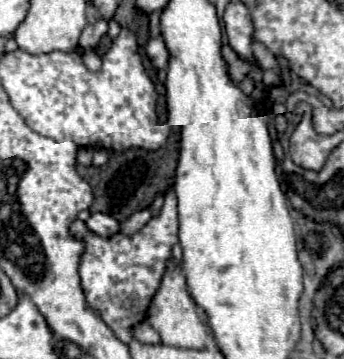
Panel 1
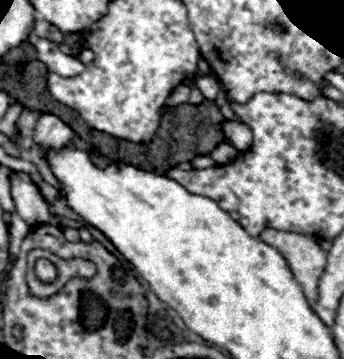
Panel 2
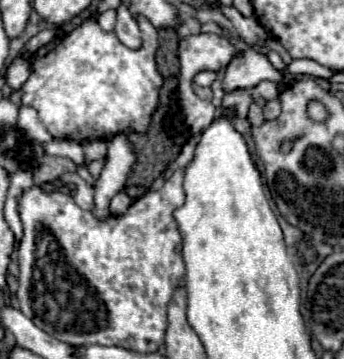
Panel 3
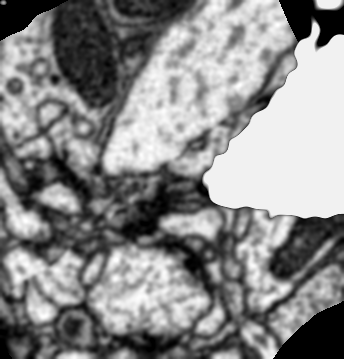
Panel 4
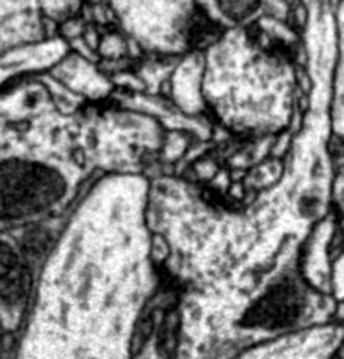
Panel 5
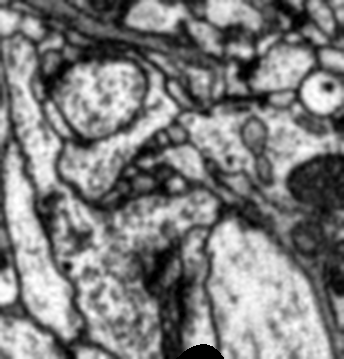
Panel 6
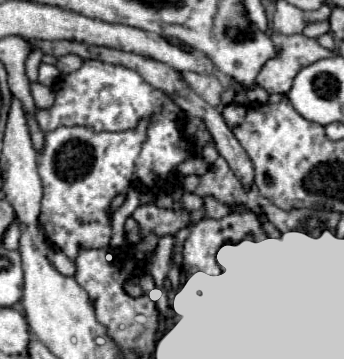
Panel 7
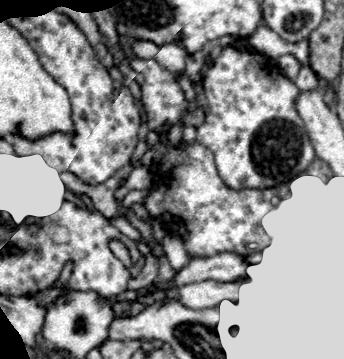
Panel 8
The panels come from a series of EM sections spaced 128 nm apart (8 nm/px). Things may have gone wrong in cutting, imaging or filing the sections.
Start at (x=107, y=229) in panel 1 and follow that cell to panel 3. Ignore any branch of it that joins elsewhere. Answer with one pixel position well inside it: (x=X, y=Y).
(x=121, y=157)

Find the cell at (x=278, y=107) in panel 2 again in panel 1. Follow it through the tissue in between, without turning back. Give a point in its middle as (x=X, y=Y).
(x=119, y=276)

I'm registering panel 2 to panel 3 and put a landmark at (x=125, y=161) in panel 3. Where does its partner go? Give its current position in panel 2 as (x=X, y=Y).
(x=176, y=126)

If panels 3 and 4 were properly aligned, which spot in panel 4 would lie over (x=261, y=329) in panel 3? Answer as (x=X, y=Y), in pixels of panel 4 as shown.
(x=229, y=32)

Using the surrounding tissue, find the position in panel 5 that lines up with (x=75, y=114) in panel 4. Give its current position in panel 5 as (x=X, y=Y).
(x=59, y=153)

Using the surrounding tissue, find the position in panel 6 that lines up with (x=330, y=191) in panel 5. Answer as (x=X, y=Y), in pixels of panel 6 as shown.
(x=11, y=186)

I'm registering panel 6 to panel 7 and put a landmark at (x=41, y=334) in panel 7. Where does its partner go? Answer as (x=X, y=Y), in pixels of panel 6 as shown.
(x=41, y=335)

